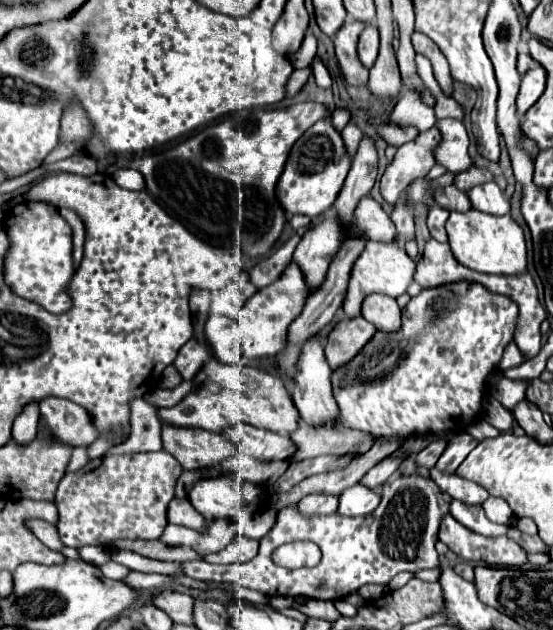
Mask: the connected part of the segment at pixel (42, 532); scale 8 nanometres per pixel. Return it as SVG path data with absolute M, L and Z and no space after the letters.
M31 519L31 521L29 521L29 527L31 527L31 531L33 531L49 549L61 551L61 549L65 547L63 541L59 539L59 533L57 533L57 527L55 527L55 525L49 525L49 523L43 521L43 519Z

